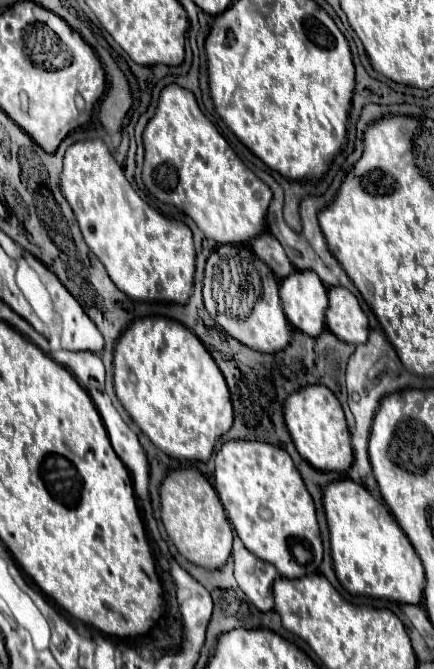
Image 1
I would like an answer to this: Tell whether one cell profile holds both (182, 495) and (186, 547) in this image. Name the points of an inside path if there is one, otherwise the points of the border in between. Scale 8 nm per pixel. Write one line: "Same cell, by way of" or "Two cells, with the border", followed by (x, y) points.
Same cell, by way of (186, 513), (188, 545)

